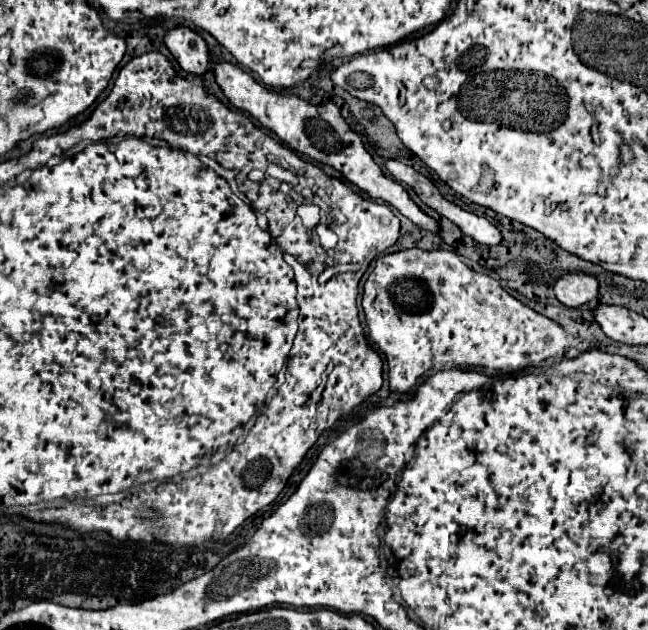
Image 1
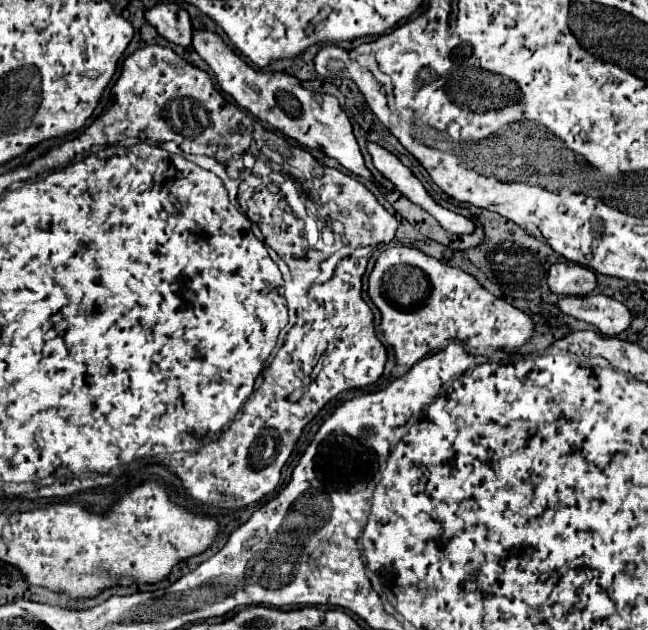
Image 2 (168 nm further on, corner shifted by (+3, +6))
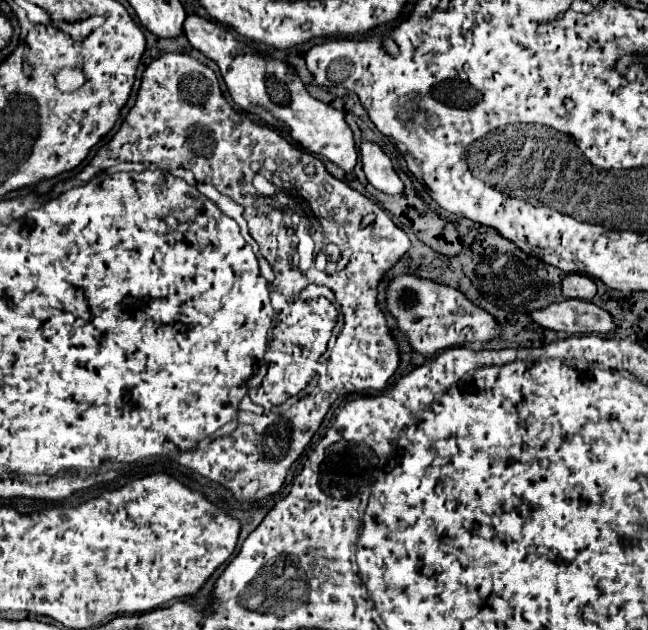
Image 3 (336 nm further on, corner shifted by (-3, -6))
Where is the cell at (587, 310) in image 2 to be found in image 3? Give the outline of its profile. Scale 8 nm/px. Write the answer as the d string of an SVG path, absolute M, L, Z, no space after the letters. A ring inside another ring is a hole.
M564 300L532 312L532 320L548 330L566 334L612 334L616 322L604 308L586 300Z

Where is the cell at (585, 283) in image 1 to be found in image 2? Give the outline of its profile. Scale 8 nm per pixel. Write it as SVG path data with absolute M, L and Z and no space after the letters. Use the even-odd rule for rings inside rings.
M574 262L552 264L548 272L548 286L558 296L584 296L596 288L596 274Z

